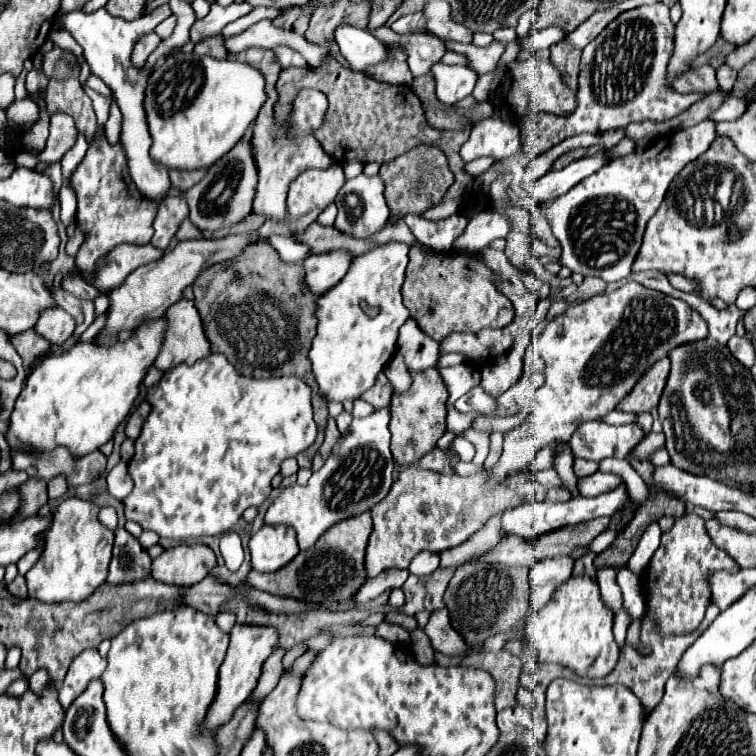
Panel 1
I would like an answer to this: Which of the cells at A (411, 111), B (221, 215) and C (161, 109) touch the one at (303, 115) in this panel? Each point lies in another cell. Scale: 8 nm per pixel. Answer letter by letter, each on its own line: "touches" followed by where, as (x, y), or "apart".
A: touches (322, 121)
B: touches (256, 174)
C: touches (245, 63)

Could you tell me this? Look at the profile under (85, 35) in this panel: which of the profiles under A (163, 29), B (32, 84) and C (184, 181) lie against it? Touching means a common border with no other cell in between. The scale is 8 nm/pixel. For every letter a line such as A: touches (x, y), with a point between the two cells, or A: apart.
A: touches (162, 21)
B: apart
C: touches (169, 178)

